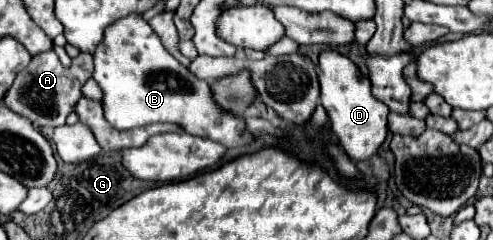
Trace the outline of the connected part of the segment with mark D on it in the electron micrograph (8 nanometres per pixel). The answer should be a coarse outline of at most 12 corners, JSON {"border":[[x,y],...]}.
{"border":[[319,54],[321,104],[351,160],[389,132],[369,80],[345,56]]}

